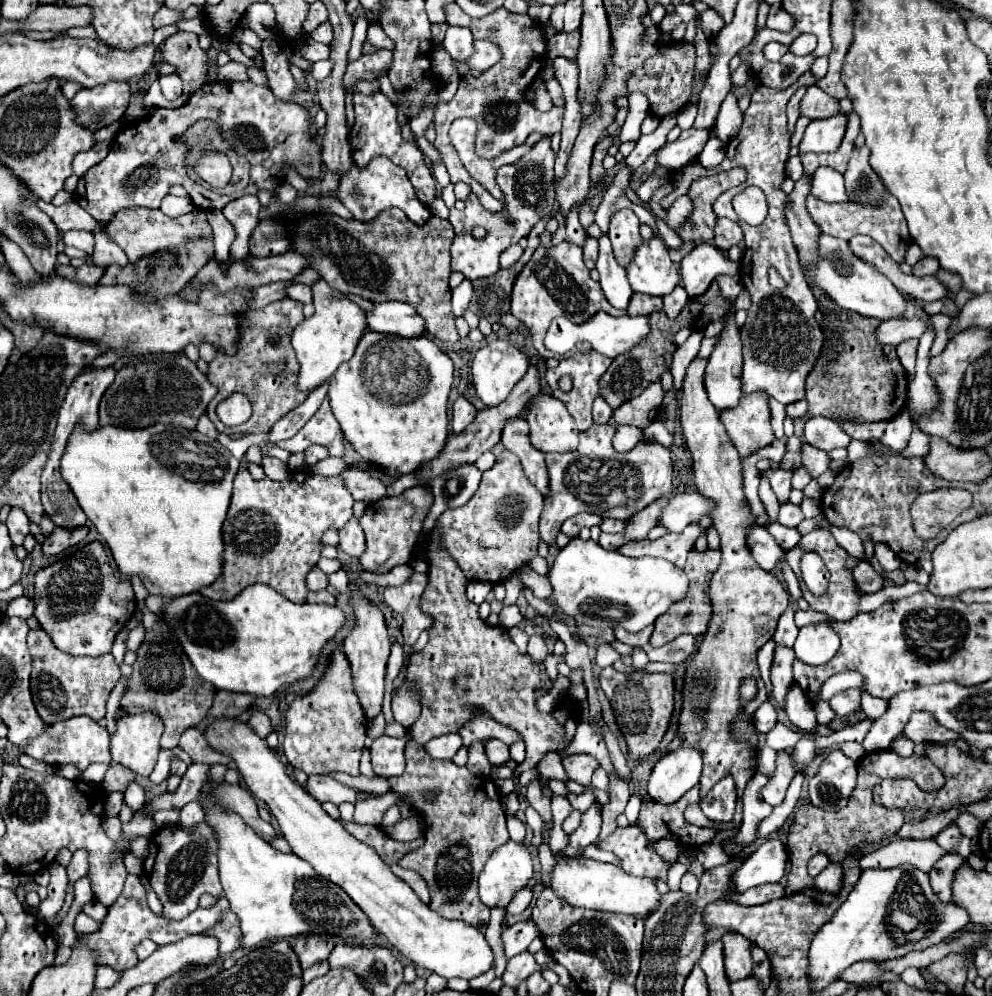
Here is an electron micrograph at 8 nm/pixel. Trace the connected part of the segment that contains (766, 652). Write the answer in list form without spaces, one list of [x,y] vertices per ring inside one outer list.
[[[769,640],[769,642],[759,650],[759,654],[757,654],[757,664],[759,664],[759,670],[761,670],[761,678],[763,678],[765,688],[767,688],[769,694],[771,694],[771,690],[773,690],[773,686],[771,686],[771,682],[769,682],[769,672],[771,672],[773,650],[775,650],[775,648],[777,648],[777,644],[775,644],[773,640]]]

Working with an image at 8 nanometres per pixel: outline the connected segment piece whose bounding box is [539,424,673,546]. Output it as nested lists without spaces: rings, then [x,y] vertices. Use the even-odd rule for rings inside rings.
[[[593,424],[587,432],[581,432],[579,448],[567,454],[547,454],[547,468],[551,478],[551,496],[545,500],[539,532],[547,546],[555,544],[561,524],[581,512],[597,514],[601,518],[629,520],[633,514],[645,510],[657,498],[667,498],[673,490],[673,466],[669,448],[661,444],[639,442],[631,452],[621,454],[611,446],[615,426]],[[585,460],[599,460],[601,468],[585,468]]]

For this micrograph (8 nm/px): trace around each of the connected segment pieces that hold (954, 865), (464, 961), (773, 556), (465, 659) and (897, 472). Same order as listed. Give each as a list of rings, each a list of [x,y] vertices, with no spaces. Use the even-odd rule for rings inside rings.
[[[949,852],[945,854],[929,872],[931,878],[931,886],[937,892],[939,900],[949,902],[953,892],[951,892],[951,884],[953,884],[953,874],[957,874],[957,870],[965,864],[965,858],[961,854]]]
[[[215,718],[205,726],[205,740],[213,750],[223,752],[235,760],[247,790],[269,806],[293,854],[309,862],[319,876],[341,886],[365,912],[369,922],[373,922],[375,930],[385,936],[397,952],[401,952],[413,964],[447,980],[471,980],[491,970],[493,952],[485,936],[471,924],[441,918],[429,905],[421,902],[415,892],[389,870],[389,866],[377,856],[373,848],[353,838],[343,828],[343,822],[333,820],[321,808],[321,804],[285,772],[281,760],[247,722],[239,722],[237,718]]]
[[[761,526],[751,528],[749,550],[751,550],[753,558],[757,560],[757,564],[767,572],[773,572],[777,568],[779,560],[783,558],[781,546],[777,546],[775,538],[767,532],[767,528],[761,528]]]
[[[431,532],[429,584],[421,596],[421,612],[433,618],[429,642],[425,650],[409,658],[405,674],[407,682],[417,684],[421,696],[421,716],[409,728],[409,734],[415,742],[425,744],[431,738],[459,732],[477,710],[483,710],[495,718],[495,722],[513,728],[525,740],[527,758],[517,766],[511,778],[495,781],[498,792],[506,796],[514,790],[515,778],[519,778],[521,772],[537,766],[547,752],[565,748],[565,728],[537,708],[537,698],[545,696],[553,682],[547,676],[543,662],[535,662],[531,656],[517,650],[507,628],[489,626],[479,618],[479,606],[465,596],[465,576],[461,576],[459,566],[453,564],[447,550],[437,548],[437,540],[437,534]]]
[[[881,448],[881,450],[883,456],[867,462],[861,460],[859,464],[851,464],[849,468],[837,474],[833,486],[821,496],[823,516],[831,526],[847,528],[855,532],[861,540],[873,540],[873,544],[879,542],[887,544],[897,554],[899,560],[931,574],[933,570],[931,554],[939,546],[939,542],[945,540],[949,530],[941,532],[935,540],[929,542],[919,540],[911,524],[909,508],[919,494],[955,484],[945,482],[937,476],[927,476],[927,468],[923,466],[923,462],[913,462],[913,458],[903,458],[891,448]]]

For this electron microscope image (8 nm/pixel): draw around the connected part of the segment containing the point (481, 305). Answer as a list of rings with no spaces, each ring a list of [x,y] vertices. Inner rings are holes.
[[[543,218],[527,236],[529,244],[527,244],[523,256],[519,258],[519,262],[515,262],[509,268],[501,268],[497,274],[493,274],[489,278],[479,278],[473,282],[473,298],[469,304],[471,312],[475,312],[481,318],[487,318],[491,324],[501,324],[501,314],[509,312],[509,298],[511,298],[513,282],[515,282],[517,274],[523,270],[525,262],[529,262],[529,258],[541,244],[539,236],[545,232],[545,222],[547,222],[547,218]]]

